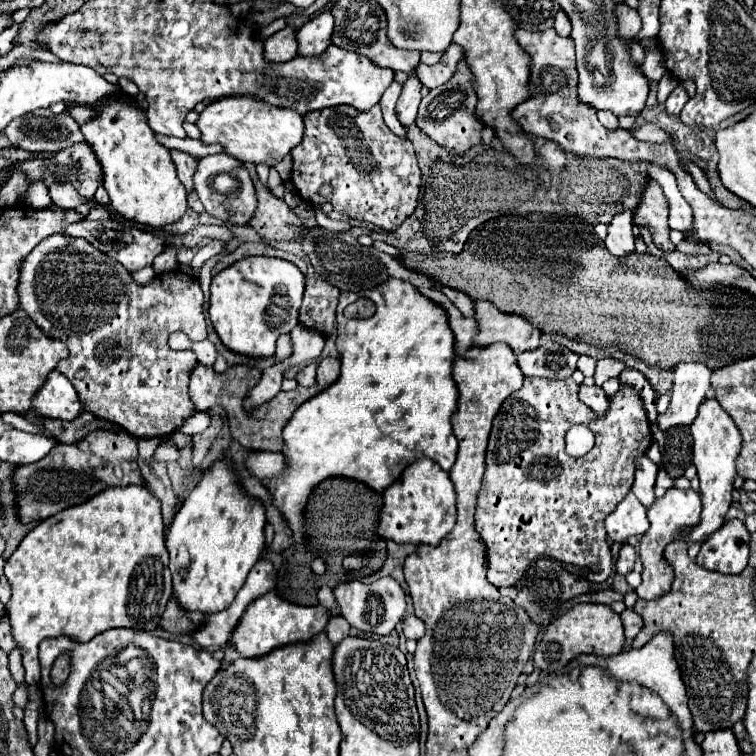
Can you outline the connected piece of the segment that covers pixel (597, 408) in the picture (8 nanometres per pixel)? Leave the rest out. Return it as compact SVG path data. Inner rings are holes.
M581 384L579 398L581 398L597 416L603 416L603 414L607 412L607 408L609 408L607 396L605 396L603 388L599 388L599 386L585 386L585 384Z

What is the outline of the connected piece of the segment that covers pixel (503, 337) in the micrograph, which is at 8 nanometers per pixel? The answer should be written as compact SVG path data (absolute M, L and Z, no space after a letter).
M475 300L473 308L477 322L477 338L473 338L473 346L505 342L515 354L535 350L539 346L541 332L527 320L517 318L515 314L501 314L487 300Z

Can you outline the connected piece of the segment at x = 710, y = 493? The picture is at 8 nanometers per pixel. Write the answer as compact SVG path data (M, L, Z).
M705 400L701 404L697 420L691 424L693 434L693 464L697 468L699 476L699 494L701 494L701 522L687 534L687 542L703 542L707 536L711 536L715 530L719 530L725 522L725 514L731 506L731 490L733 490L733 478L735 472L735 458L739 454L741 446L741 434L733 420L717 406L715 400Z

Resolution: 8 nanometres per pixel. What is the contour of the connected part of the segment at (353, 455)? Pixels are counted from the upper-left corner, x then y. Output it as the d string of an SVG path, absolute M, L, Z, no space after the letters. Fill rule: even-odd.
M389 280L385 282L385 286L377 286L373 290L367 290L367 292L361 292L361 294L341 294L339 296L339 306L337 306L337 350L341 354L341 376L337 378L337 382L333 386L329 386L327 390L323 390L321 394L313 396L309 402L303 402L297 412L293 414L293 418L287 422L285 426L285 432L283 432L283 450L281 454L285 456L287 460L287 468L275 478L275 480L261 480L261 484L269 490L271 498L273 498L273 506L279 508L279 512L283 514L291 534L293 534L293 542L295 544L301 544L303 542L303 508L307 506L307 500L309 500L309 494L313 492L315 486L319 486L319 482L327 480L327 478L351 478L351 480L357 480L357 482L363 482L367 484L373 492L383 492L385 488L389 488L399 476L401 472L405 470L405 466L409 466L411 462L415 462L417 458L431 458L435 460L445 472L453 466L455 458L457 458L457 438L453 436L453 428L451 428L451 414L455 412L455 406L457 406L457 398L459 398L459 392L457 392L457 386L451 378L451 368L453 368L453 332L449 330L449 324L445 322L445 312L441 310L441 306L433 306L433 302L429 302L427 298L421 298L421 294L417 294L413 290L413 286L409 286L407 282L397 282L397 280ZM359 298L369 298L373 300L375 304L375 314L367 320L349 320L343 316L343 310L359 300Z

